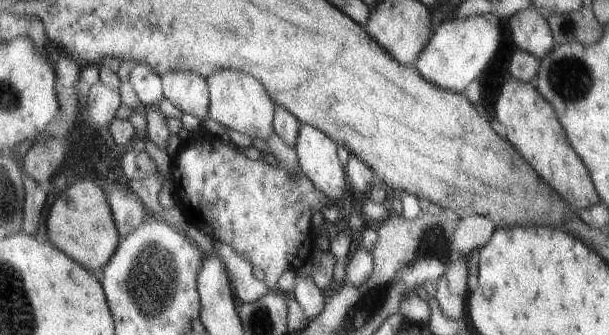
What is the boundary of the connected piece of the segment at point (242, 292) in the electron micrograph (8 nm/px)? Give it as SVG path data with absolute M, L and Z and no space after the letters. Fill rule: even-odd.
M224 242L215 244L215 247L224 256L235 293L244 303L258 302L264 296L274 292L266 281L258 280L254 276L254 264L250 262L248 256L240 254L236 248L230 248Z

